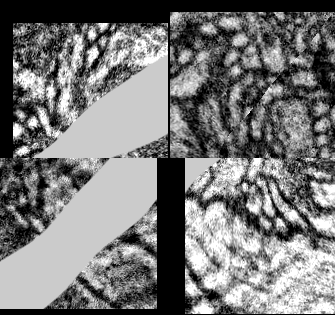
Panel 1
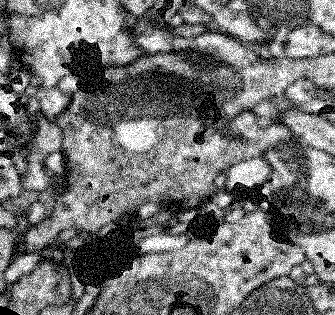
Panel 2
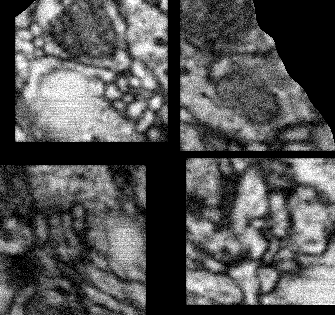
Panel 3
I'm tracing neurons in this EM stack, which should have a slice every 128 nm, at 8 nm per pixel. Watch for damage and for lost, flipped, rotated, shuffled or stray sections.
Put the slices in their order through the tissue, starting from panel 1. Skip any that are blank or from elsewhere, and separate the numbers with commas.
1, 3, 2

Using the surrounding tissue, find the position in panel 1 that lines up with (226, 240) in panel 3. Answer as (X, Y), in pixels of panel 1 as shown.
(135, 258)

